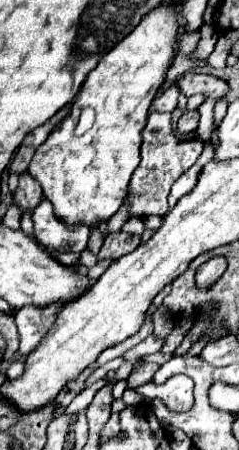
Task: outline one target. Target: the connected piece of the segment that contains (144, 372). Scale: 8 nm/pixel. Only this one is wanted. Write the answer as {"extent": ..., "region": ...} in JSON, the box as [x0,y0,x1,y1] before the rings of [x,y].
{"extent":[129,362,159,388],"region":[[[144,362],[144,364],[142,364],[142,366],[138,370],[132,372],[129,376],[129,386],[131,386],[132,388],[136,388],[139,385],[143,385],[152,381],[153,376],[158,369],[159,365],[157,364]]]}

